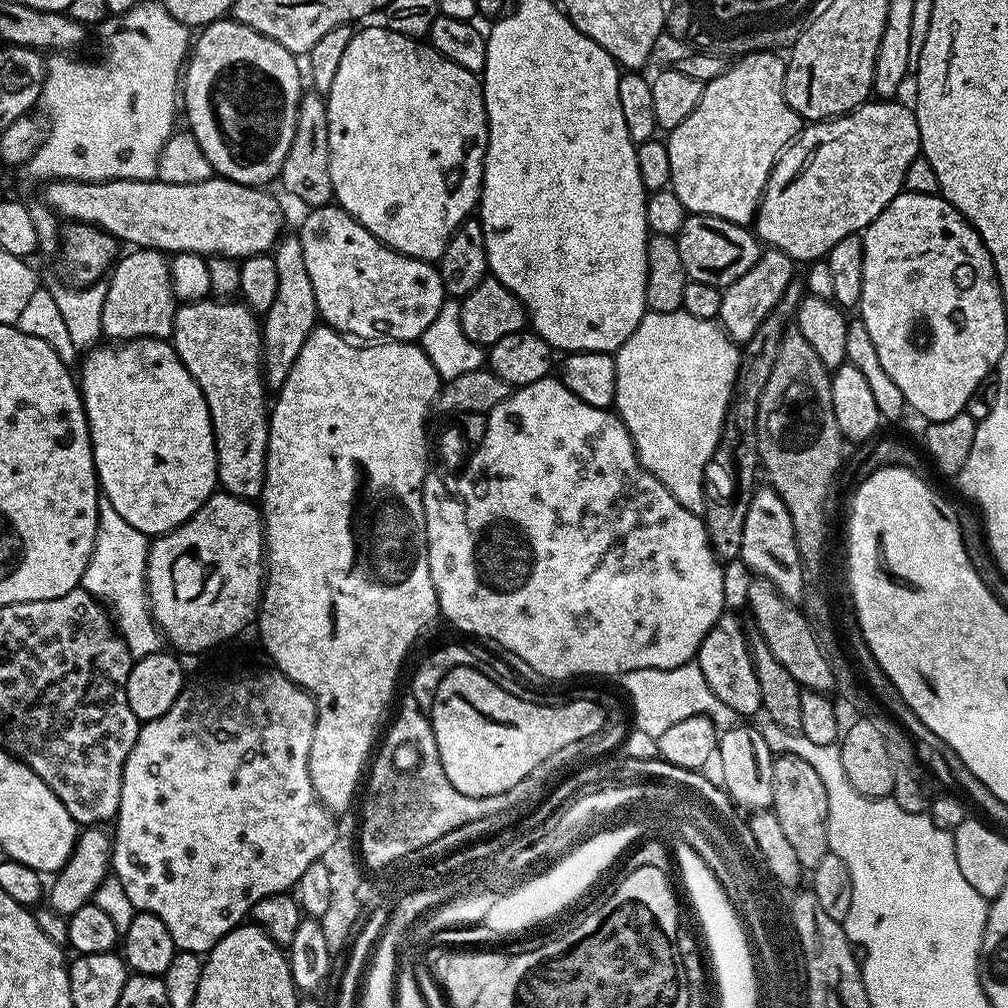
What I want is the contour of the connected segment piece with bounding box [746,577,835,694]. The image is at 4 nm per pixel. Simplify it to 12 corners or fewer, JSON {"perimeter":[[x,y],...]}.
{"perimeter":[[772,583],[746,598],[774,658],[807,691],[835,689],[835,669],[807,620]]}

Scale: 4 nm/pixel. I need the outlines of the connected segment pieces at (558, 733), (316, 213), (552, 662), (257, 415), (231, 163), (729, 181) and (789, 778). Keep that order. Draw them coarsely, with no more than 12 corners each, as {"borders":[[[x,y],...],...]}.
{"borders":[[[455,668],[436,700],[442,770],[500,792],[599,737],[597,702],[556,705]],[[339,206],[298,229],[319,319],[360,342],[419,341],[439,267]],[[552,374],[424,478],[439,615],[548,680],[689,663],[697,513]],[[181,303],[170,343],[206,398],[219,487],[264,493],[262,324]],[[231,18],[191,45],[182,112],[217,177],[268,186],[301,65]],[[750,52],[667,133],[673,192],[745,226],[802,121]],[[774,759],[775,812],[801,869],[828,851],[826,786],[810,762]]]}

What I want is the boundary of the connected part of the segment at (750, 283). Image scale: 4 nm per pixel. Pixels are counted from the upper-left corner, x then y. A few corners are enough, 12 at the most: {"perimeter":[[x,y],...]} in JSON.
{"perimeter":[[765,247],[723,289],[718,323],[737,346],[752,338],[797,275]]}

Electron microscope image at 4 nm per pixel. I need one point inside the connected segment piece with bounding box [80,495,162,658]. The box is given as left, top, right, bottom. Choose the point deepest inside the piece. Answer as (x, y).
(117, 575)

